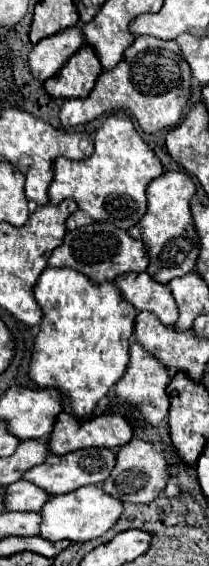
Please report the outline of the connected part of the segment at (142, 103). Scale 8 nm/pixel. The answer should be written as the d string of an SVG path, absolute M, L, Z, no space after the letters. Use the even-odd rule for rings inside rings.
M139 36L125 50L121 62L113 70L101 72L87 98L65 100L59 112L61 126L73 128L99 118L103 112L129 108L129 114L135 116L139 128L145 134L155 134L157 130L179 124L183 108L189 100L189 88L191 88L191 70L185 58L181 56L177 42Z

